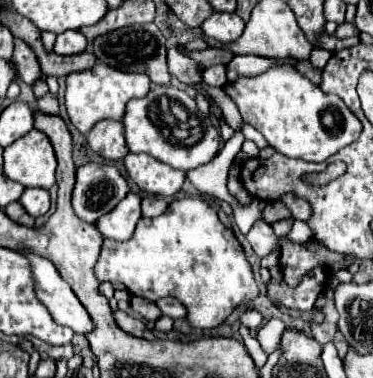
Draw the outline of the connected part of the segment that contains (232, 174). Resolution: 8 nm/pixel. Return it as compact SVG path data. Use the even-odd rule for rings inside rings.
M232 165L229 170L227 187L229 192L235 196L239 203L247 204L252 200L251 195L244 188L242 182L238 178L240 172L240 165Z

